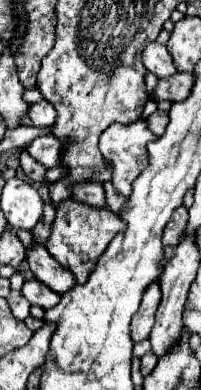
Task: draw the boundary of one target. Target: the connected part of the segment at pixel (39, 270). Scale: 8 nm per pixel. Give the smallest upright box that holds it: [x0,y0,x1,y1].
[27,241,75,295]

